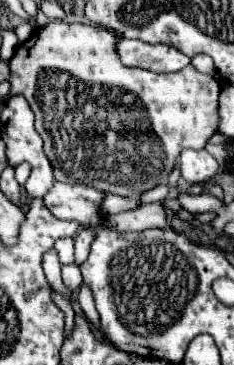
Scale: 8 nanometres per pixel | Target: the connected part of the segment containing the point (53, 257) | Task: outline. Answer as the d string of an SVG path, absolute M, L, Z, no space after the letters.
M51 248L49 252L45 252L43 256L43 270L45 270L45 276L51 284L51 288L55 288L57 292L65 294L67 298L71 296L71 290L67 290L61 282L61 262L59 262L59 256L57 256L57 250Z

